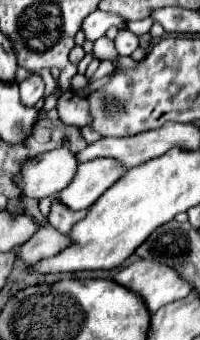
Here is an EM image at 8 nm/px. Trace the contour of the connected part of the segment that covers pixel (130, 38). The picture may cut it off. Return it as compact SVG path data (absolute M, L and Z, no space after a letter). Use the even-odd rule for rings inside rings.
M119 31L115 37L115 47L119 55L131 55L139 47L139 37L131 31Z

